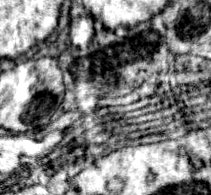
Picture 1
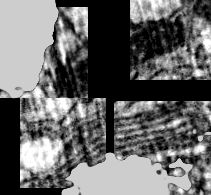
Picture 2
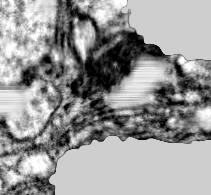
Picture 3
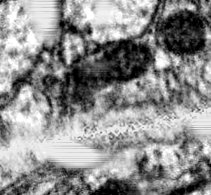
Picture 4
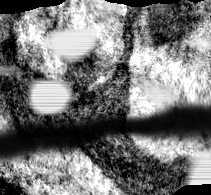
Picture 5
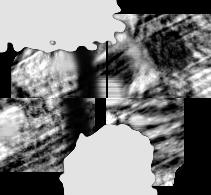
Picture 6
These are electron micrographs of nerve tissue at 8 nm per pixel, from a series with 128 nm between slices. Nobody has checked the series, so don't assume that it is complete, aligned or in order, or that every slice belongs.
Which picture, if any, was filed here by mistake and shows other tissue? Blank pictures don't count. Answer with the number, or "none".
5

